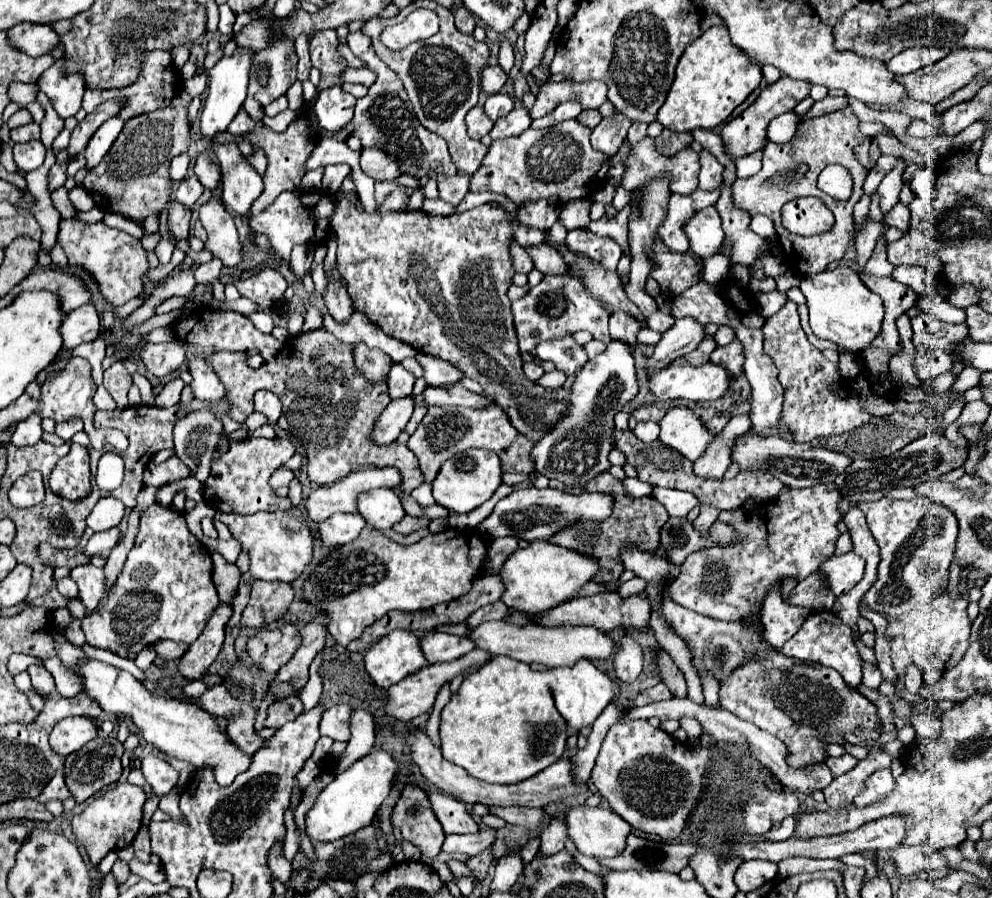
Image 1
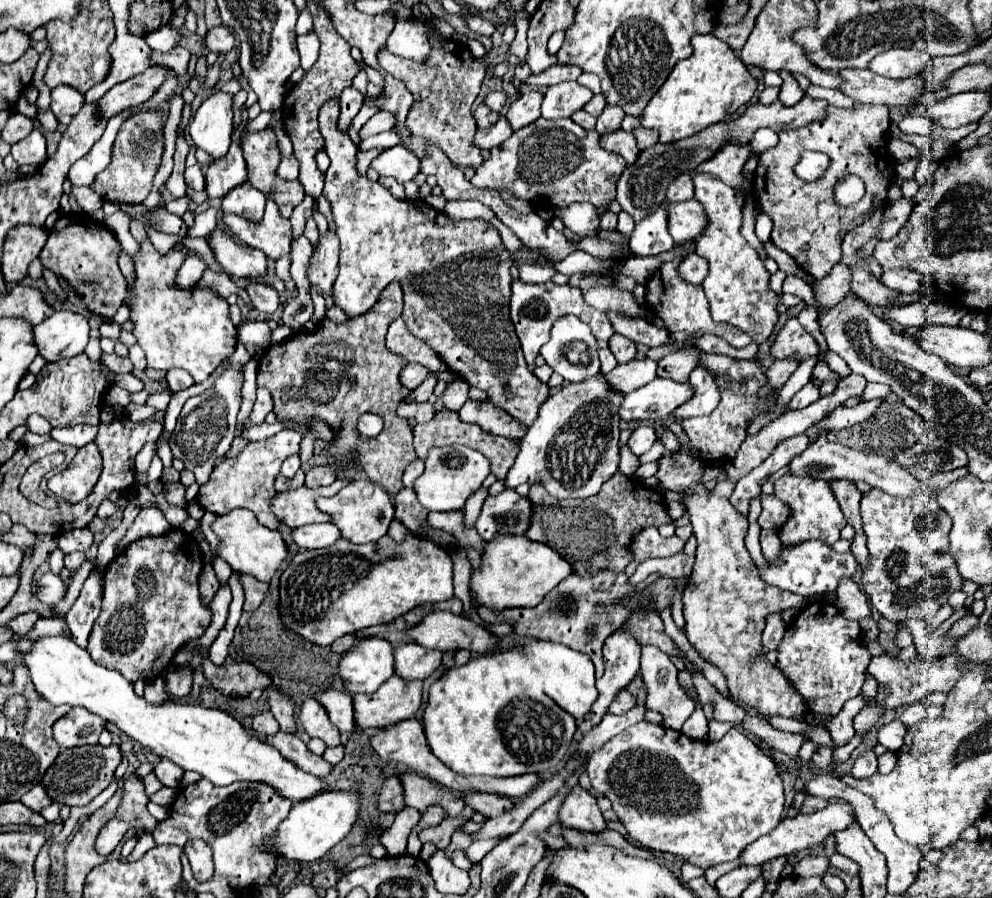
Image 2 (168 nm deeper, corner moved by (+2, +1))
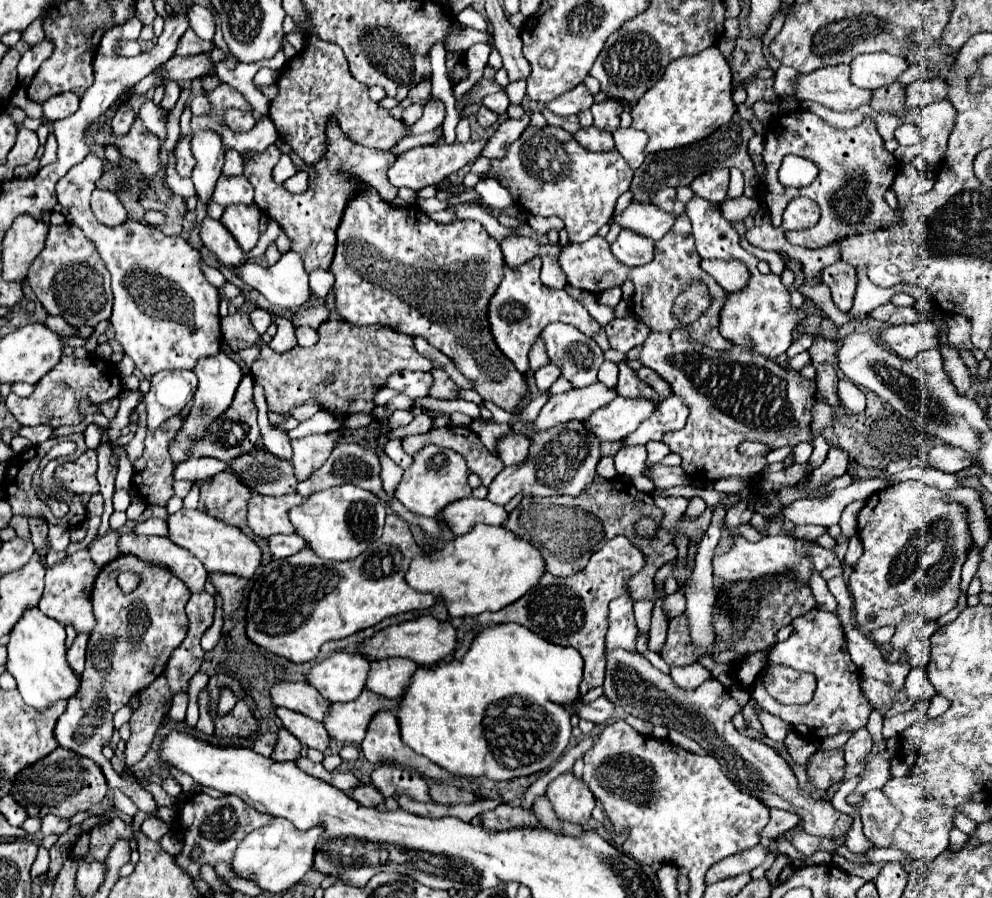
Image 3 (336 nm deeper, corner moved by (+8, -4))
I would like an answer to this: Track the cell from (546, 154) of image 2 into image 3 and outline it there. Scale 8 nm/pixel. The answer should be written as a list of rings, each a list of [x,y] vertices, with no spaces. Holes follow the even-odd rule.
[[[528,126],[502,160],[492,160],[492,178],[510,192],[514,202],[530,214],[562,218],[570,244],[586,242],[608,224],[616,200],[630,188],[632,176],[634,172],[616,150],[588,152],[572,134],[556,126]]]

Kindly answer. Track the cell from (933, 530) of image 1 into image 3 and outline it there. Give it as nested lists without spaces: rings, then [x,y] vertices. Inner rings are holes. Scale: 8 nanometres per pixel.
[[[906,480],[874,492],[858,514],[858,534],[864,544],[864,554],[850,576],[850,594],[854,598],[854,622],[864,632],[880,626],[896,626],[908,614],[922,612],[936,620],[956,606],[960,596],[960,570],[972,548],[972,536],[966,520],[966,508],[960,502],[946,500],[938,488],[926,486],[920,480]]]

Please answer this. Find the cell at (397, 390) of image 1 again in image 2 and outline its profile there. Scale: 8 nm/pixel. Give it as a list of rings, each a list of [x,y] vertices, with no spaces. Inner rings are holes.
[[[408,363],[400,373],[400,383],[408,389],[416,389],[428,377],[428,373],[430,371],[426,367],[422,367],[418,363]]]

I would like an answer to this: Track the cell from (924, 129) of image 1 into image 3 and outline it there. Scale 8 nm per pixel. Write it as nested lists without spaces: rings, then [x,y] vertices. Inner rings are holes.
[[[902,124],[898,130],[896,130],[896,140],[898,144],[902,146],[912,146],[916,142],[920,142],[920,132],[916,126],[912,124]]]

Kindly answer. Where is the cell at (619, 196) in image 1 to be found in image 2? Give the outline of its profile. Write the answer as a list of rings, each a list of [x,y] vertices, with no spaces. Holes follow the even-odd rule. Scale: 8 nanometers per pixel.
[[[621,211],[618,214],[618,223],[617,223],[617,230],[621,232],[622,234],[630,235],[632,231],[634,230],[635,224],[626,212]]]

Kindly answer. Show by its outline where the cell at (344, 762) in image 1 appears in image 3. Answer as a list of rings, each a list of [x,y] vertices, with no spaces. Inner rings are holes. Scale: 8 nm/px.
[[[280,682],[270,688],[270,702],[276,708],[288,708],[322,722],[330,702],[324,700],[316,688],[306,682]]]

